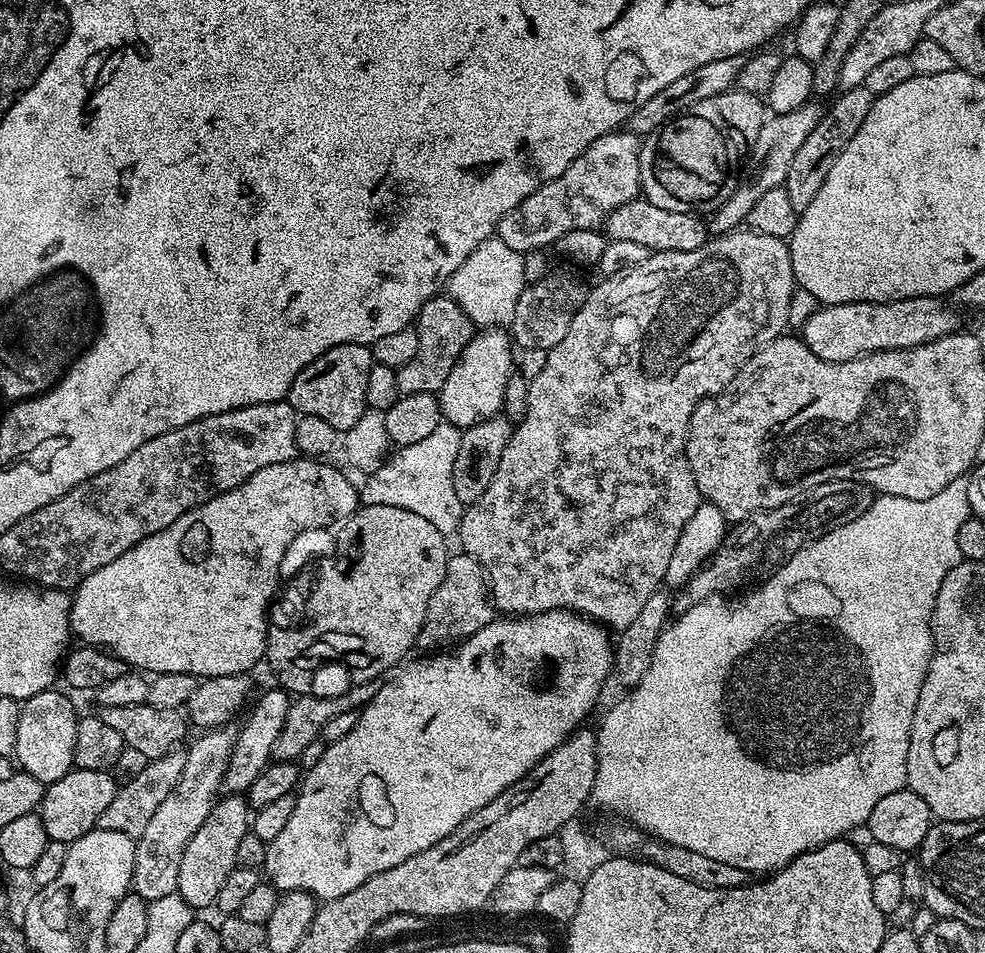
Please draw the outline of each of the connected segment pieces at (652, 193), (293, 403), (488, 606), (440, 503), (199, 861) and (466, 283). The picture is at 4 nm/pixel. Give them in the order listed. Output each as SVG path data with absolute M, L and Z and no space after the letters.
M733 90L706 98L706 102L690 106L662 127L655 128L649 136L643 137L640 150L640 191L643 199L649 200L654 206L662 206L662 210L697 214L715 212L728 201L741 183L740 163L747 158L748 151L756 148L756 139L765 119L766 104L761 97Z
M367 344L334 346L297 374L286 397L288 405L300 416L322 418L338 434L346 433L368 408L366 378L373 363L372 350Z
M467 554L449 555L446 562L446 575L438 582L438 590L430 594L430 606L426 606L426 618L422 630L418 630L416 648L428 650L448 650L461 644L466 638L478 634L482 626L494 619L494 605L484 567Z
M442 422L429 437L393 451L378 470L363 479L364 486L362 484L358 490L361 505L388 505L411 510L433 523L434 528L445 536L455 535L466 507L453 488L454 458L458 456L460 441L461 429Z
M228 794L217 799L212 805L210 814L202 826L198 826L198 834L190 838L186 846L186 854L182 854L182 866L178 866L179 893L193 910L211 909L218 898L218 890L222 890L230 870L238 865L238 846L242 838L250 831L250 805L243 795Z
M498 238L483 240L475 250L450 274L446 285L446 294L472 320L473 325L484 328L499 328L511 325L518 298L526 287L523 278L523 260L521 253L510 250L506 242Z

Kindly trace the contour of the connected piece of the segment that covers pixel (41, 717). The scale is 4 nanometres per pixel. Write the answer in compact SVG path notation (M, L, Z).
M56 691L34 694L29 700L23 701L18 718L15 763L23 771L41 780L45 786L58 782L58 778L71 772L74 767L72 759L78 711L76 712L75 706L62 693Z

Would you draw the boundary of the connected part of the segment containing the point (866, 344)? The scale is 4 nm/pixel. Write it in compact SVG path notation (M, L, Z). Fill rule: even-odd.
M919 296L905 300L891 300L881 304L854 302L853 304L825 304L806 318L802 329L804 345L826 362L850 362L865 352L885 352L922 346L957 331L961 327L955 307L947 308L943 299Z

